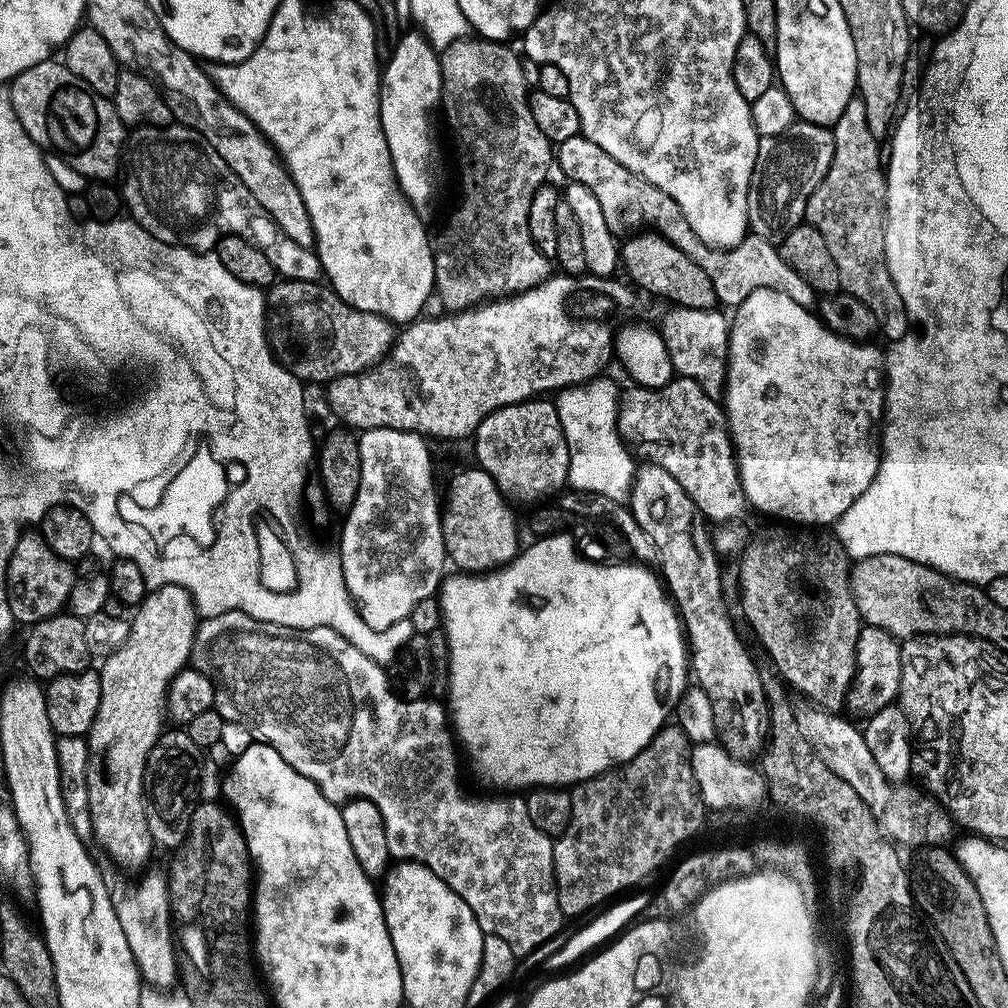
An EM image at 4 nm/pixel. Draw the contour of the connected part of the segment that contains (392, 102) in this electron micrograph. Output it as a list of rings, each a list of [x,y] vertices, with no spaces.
[[[408,30],[408,32],[399,37],[396,42],[396,48],[392,51],[392,55],[387,57],[386,63],[382,68],[382,87],[380,89],[380,121],[382,122],[382,130],[384,137],[388,143],[388,149],[392,155],[392,168],[396,172],[396,181],[400,184],[400,189],[403,190],[404,195],[412,202],[412,207],[417,210],[424,210],[428,204],[428,199],[432,196],[432,115],[437,115],[440,108],[440,57],[437,49],[433,48],[423,35],[416,30]]]

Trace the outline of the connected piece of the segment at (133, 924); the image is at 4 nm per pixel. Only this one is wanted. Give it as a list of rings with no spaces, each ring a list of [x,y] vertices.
[[[163,871],[152,873],[138,888],[134,889],[129,896],[119,896],[119,894],[113,895],[112,897],[112,905],[114,906],[114,910],[118,914],[118,926],[122,926],[122,934],[126,934],[126,942],[130,946],[130,954],[134,954],[134,958],[136,959],[136,966],[140,969],[140,974],[145,985],[153,984],[153,989],[156,990],[168,990],[172,983],[177,983],[178,980],[178,972],[176,976],[176,952],[178,956],[178,948],[174,943],[174,917],[172,915],[172,903],[168,901],[168,878],[167,875]]]

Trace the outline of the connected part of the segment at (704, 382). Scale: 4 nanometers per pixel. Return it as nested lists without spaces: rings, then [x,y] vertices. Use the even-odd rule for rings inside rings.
[[[675,306],[667,309],[658,331],[664,337],[664,345],[670,354],[673,373],[685,380],[698,382],[702,390],[713,398],[723,397],[728,378],[728,333],[729,321],[724,320],[720,310],[690,310]]]

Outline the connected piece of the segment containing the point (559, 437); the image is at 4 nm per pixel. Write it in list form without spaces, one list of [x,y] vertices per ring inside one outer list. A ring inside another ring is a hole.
[[[529,398],[523,400],[521,404],[507,404],[504,408],[487,413],[474,433],[475,463],[483,472],[490,474],[490,478],[494,478],[505,501],[513,505],[543,505],[540,504],[543,500],[550,499],[555,492],[562,491],[568,484],[568,467],[570,466],[568,443],[560,425],[560,416],[556,413],[555,403],[551,399],[548,399],[549,401],[544,399],[548,398]]]

